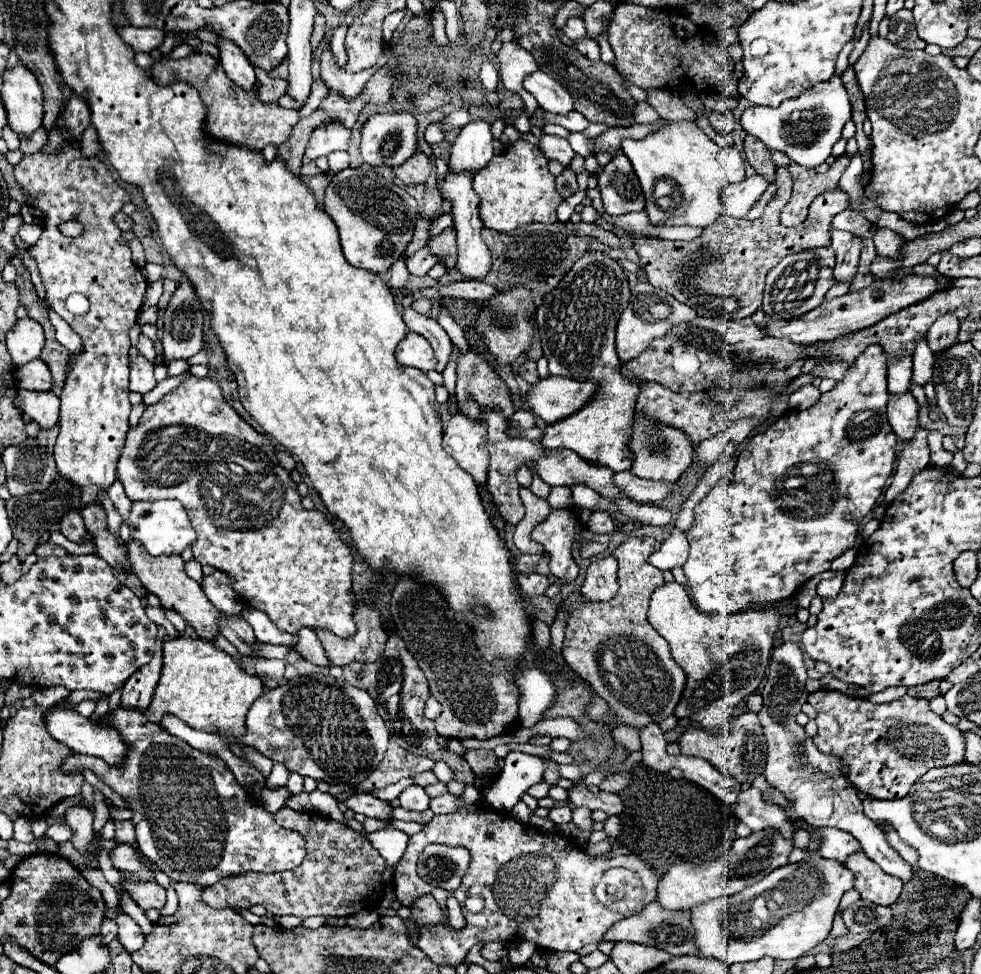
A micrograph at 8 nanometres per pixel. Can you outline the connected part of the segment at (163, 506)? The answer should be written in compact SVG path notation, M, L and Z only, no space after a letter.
M141 500L141 502L131 502L131 512L127 518L127 524L131 528L131 538L137 540L139 544L145 546L145 550L151 556L161 556L161 554L181 554L187 546L193 544L195 530L191 526L191 520L187 518L187 512L181 502L177 500Z

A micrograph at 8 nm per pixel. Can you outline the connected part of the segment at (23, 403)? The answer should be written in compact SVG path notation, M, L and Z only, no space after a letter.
M17 390L15 404L43 428L53 428L59 420L59 398L53 392Z

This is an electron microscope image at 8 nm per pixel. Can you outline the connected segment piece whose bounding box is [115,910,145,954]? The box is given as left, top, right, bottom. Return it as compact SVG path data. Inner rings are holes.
M117 910L117 912L115 912L115 922L117 922L117 926L119 926L117 938L119 938L119 942L123 944L123 948L125 948L129 954L133 954L137 948L141 948L141 946L145 944L145 936L141 934L141 928L139 928L139 926L135 924L135 920L129 918L125 912Z

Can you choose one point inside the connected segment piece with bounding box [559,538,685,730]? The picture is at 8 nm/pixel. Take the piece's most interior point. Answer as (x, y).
(611, 645)

